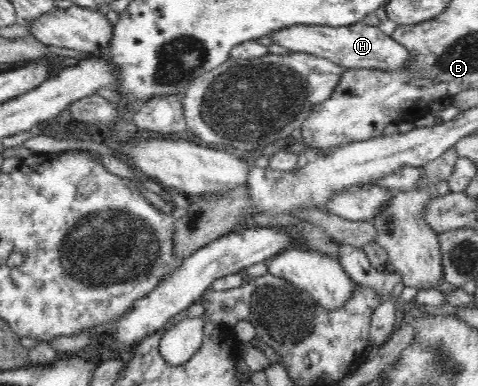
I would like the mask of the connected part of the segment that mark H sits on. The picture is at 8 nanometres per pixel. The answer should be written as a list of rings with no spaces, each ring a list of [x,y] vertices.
[[[362,22],[350,26],[332,28],[322,25],[294,25],[270,33],[274,44],[291,52],[302,52],[334,62],[343,68],[367,68],[381,71],[393,71],[410,61],[410,53],[397,41],[386,36],[377,26]]]

